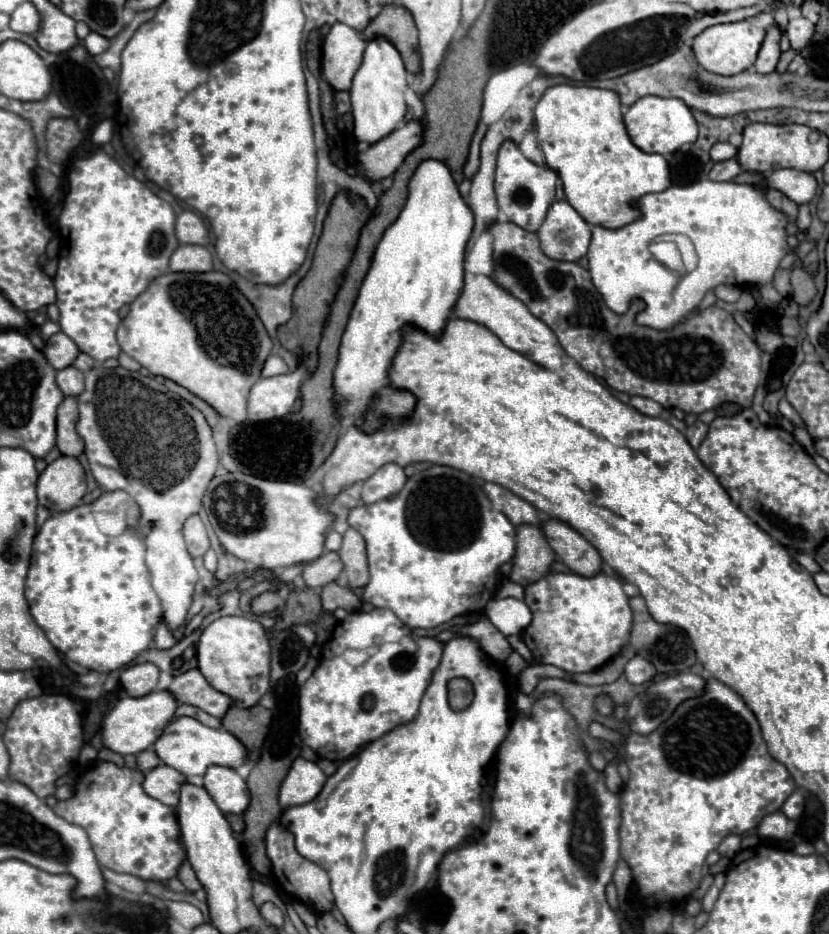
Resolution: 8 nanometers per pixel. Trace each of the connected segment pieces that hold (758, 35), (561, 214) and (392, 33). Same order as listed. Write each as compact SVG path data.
M751 18L739 20L739 22L729 22L729 24L715 24L711 28L705 28L699 36L695 36L693 52L695 52L697 62L703 68L707 68L709 72L733 76L733 74L753 68L763 38L765 38L765 28L757 26Z
M561 200L553 202L545 222L537 230L541 250L553 260L577 262L587 254L591 242L591 224L585 222L575 208Z
M385 6L383 12L365 28L363 32L369 40L373 38L387 38L397 52L403 58L403 64L407 68L407 72L417 74L421 68L421 60L419 60L419 40L417 40L417 28L413 22L413 16L401 8L401 6Z

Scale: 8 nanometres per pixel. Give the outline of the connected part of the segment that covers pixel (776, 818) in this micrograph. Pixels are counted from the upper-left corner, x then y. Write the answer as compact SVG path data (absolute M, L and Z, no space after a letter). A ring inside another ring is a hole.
M773 812L767 814L759 828L757 828L759 838L773 838L773 840L791 840L795 834L795 822L787 820L787 816L783 816L783 812Z

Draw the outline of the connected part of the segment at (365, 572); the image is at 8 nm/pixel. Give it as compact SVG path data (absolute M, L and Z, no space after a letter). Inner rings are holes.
M349 528L343 534L343 546L339 556L345 566L345 576L351 588L363 588L369 582L369 568L367 568L367 554L365 554L365 540L359 536L355 528Z

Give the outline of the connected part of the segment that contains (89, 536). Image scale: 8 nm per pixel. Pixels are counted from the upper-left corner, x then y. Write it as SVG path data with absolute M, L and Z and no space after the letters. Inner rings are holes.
M117 490L117 492L103 492L95 502L91 504L81 504L81 506L75 506L71 508L69 512L59 512L59 514L53 514L45 520L45 524L41 526L41 530L37 532L35 536L35 542L33 542L33 554L31 554L31 566L29 566L29 572L27 572L27 584L25 584L25 598L29 602L29 608L31 608L31 616L35 618L35 622L45 630L47 638L51 640L51 644L71 662L75 664L81 664L89 670L95 670L95 672L113 672L113 670L119 670L123 666L127 666L131 660L135 660L141 652L145 652L153 638L155 638L155 630L157 626L161 624L161 618L163 618L163 612L161 612L161 602L155 594L155 590L151 588L151 582L149 582L149 572L147 572L147 534L149 530L155 526L155 524L142 524L140 521L140 510L137 504L130 503L126 496L127 494Z

